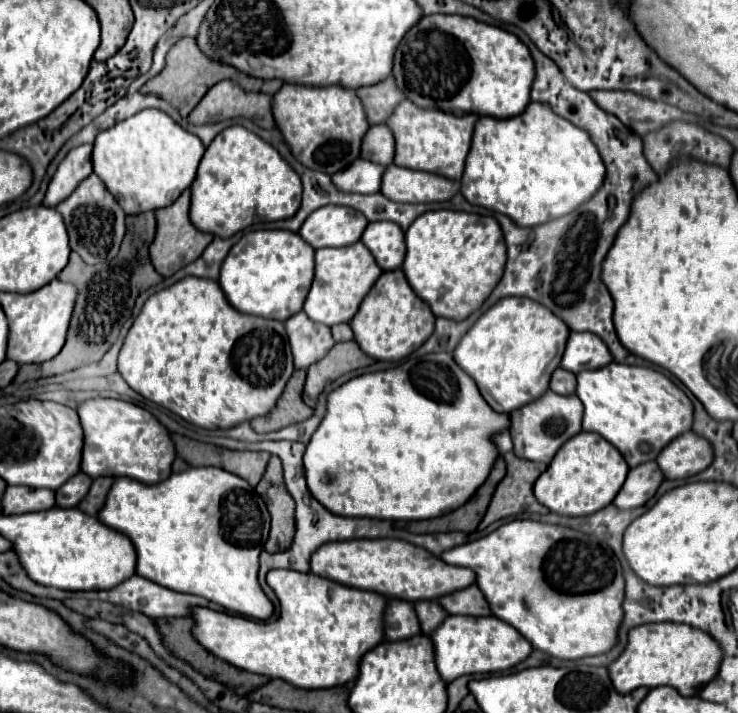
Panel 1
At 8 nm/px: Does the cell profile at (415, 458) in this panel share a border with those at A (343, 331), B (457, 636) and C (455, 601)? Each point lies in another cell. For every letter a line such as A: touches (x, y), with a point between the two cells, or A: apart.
A: apart
B: apart
C: apart

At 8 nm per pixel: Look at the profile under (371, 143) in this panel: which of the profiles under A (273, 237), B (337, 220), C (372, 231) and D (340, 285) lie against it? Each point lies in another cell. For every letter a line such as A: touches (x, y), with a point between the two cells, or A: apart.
A: apart
B: apart
C: apart
D: apart

